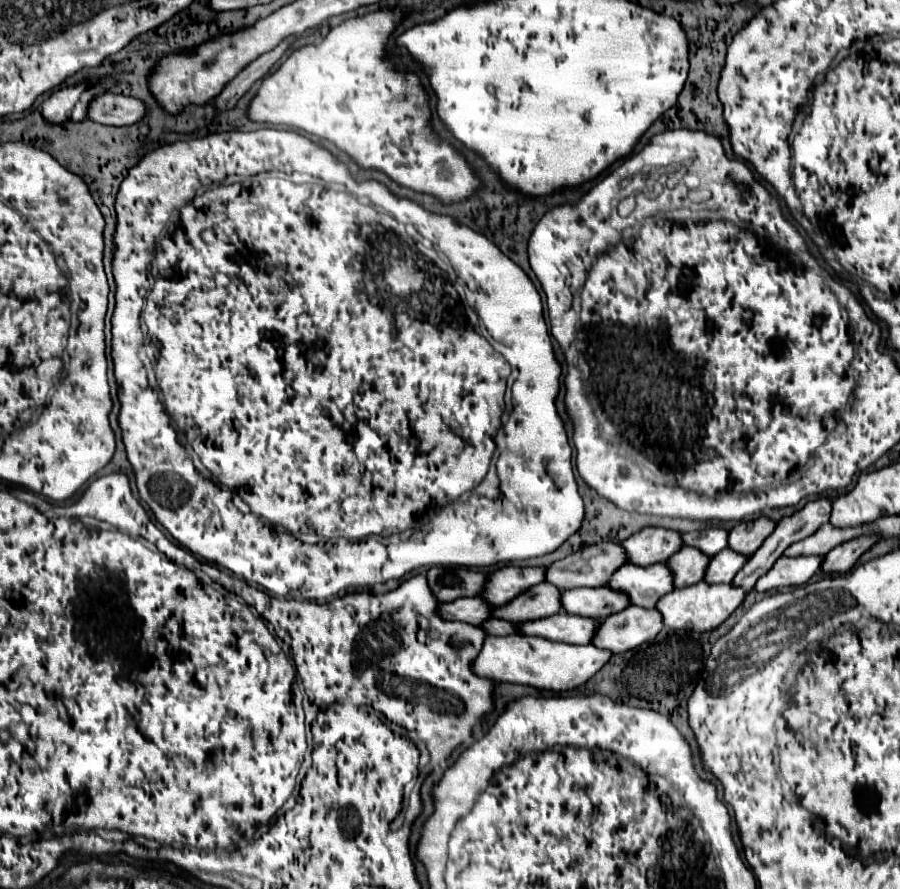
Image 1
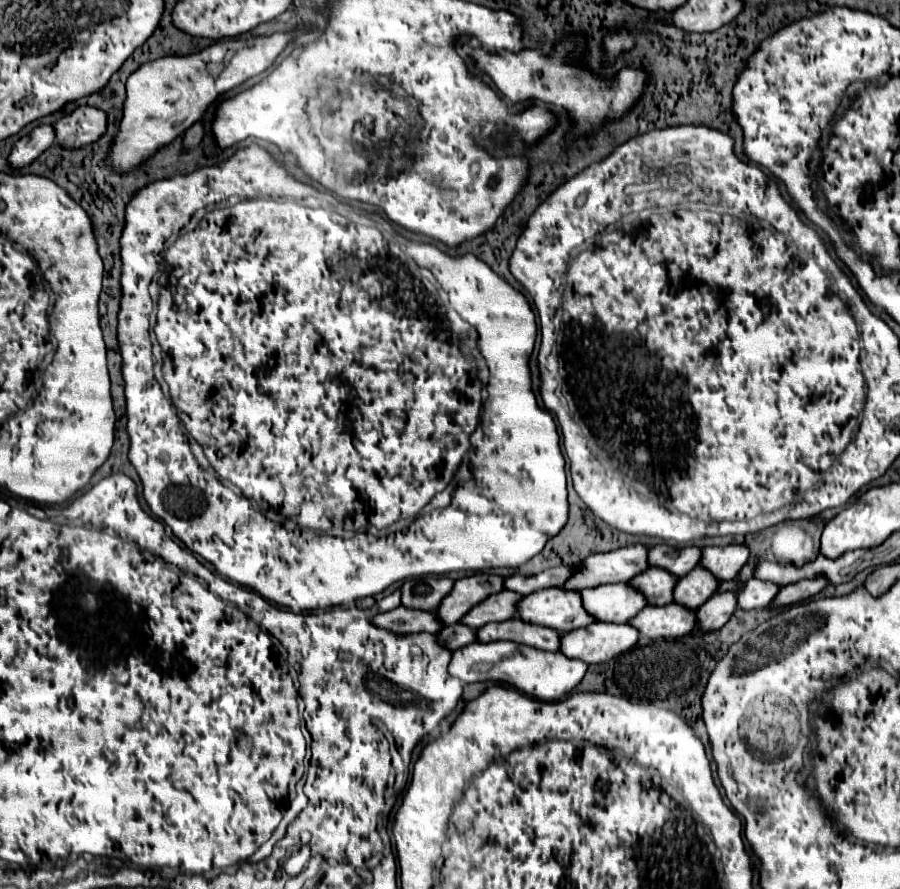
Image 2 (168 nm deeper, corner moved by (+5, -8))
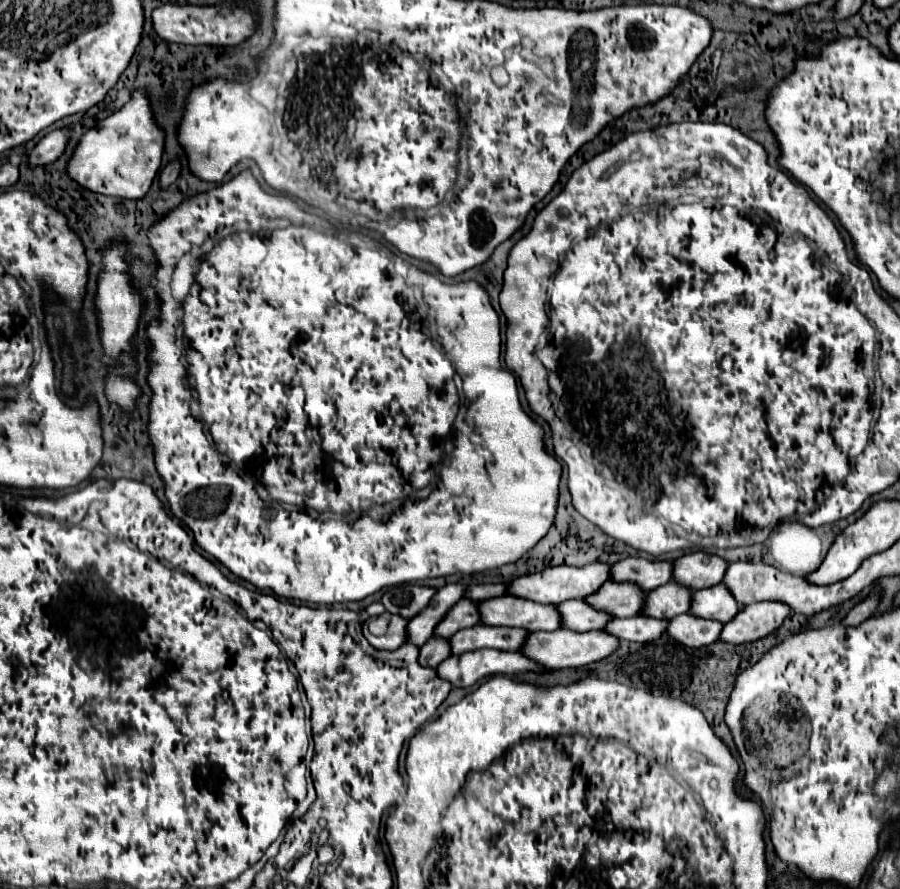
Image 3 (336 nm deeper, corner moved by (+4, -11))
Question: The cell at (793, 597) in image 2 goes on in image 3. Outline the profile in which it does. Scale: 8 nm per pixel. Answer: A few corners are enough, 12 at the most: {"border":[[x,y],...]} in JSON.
{"border":[[751,604],[723,626],[719,642],[735,646],[775,632],[789,610]]}

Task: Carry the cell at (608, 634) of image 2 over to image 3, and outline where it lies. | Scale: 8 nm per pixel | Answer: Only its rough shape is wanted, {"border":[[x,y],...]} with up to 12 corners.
{"border":[[603,630],[529,632],[519,652],[545,668],[603,660]]}

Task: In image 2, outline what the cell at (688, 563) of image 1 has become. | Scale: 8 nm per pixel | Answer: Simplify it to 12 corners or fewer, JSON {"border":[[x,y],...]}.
{"border":[[648,567],[630,583],[650,605],[674,601],[678,577],[666,569]]}

